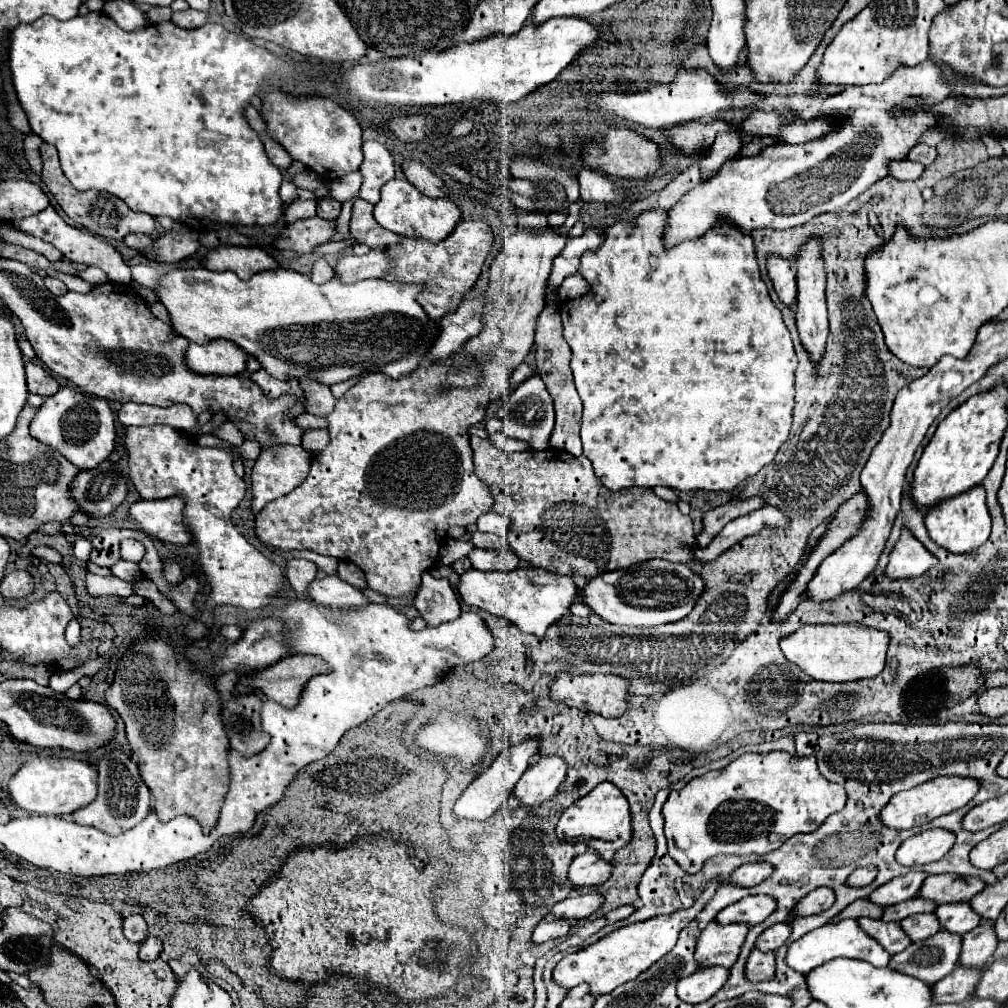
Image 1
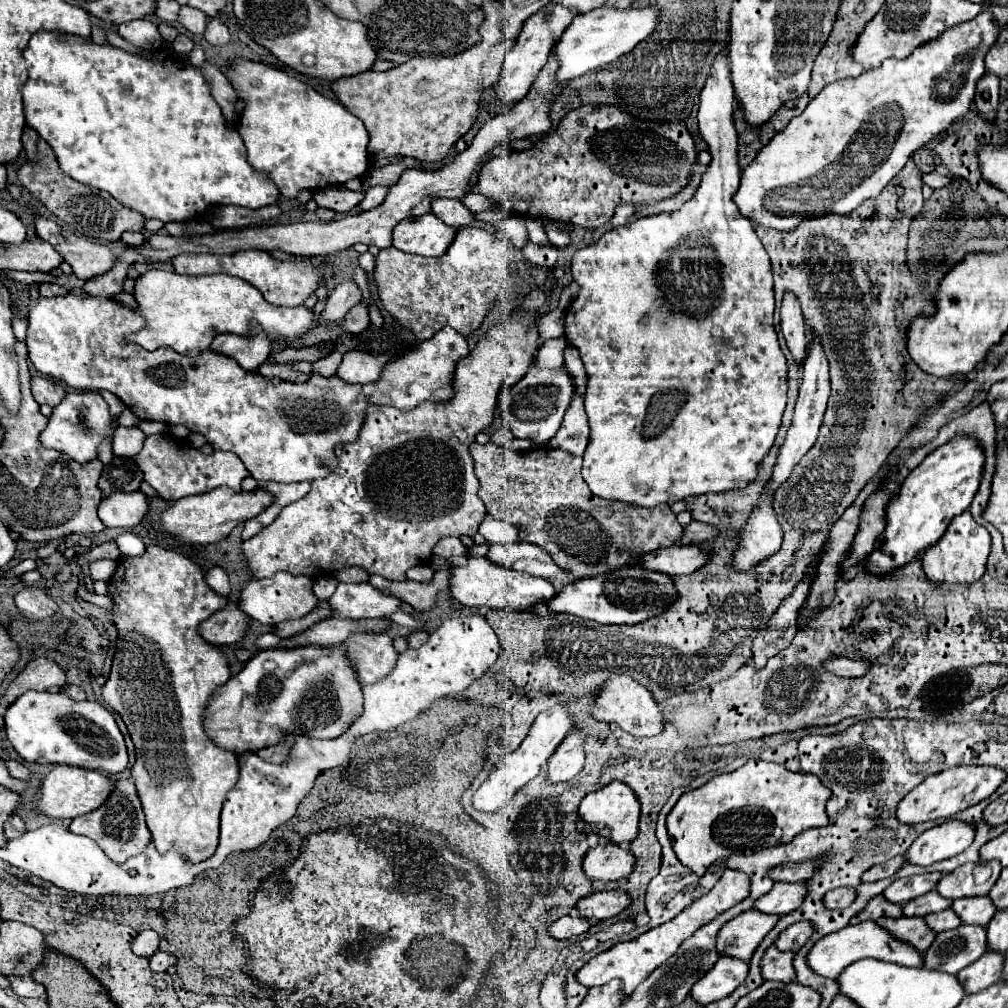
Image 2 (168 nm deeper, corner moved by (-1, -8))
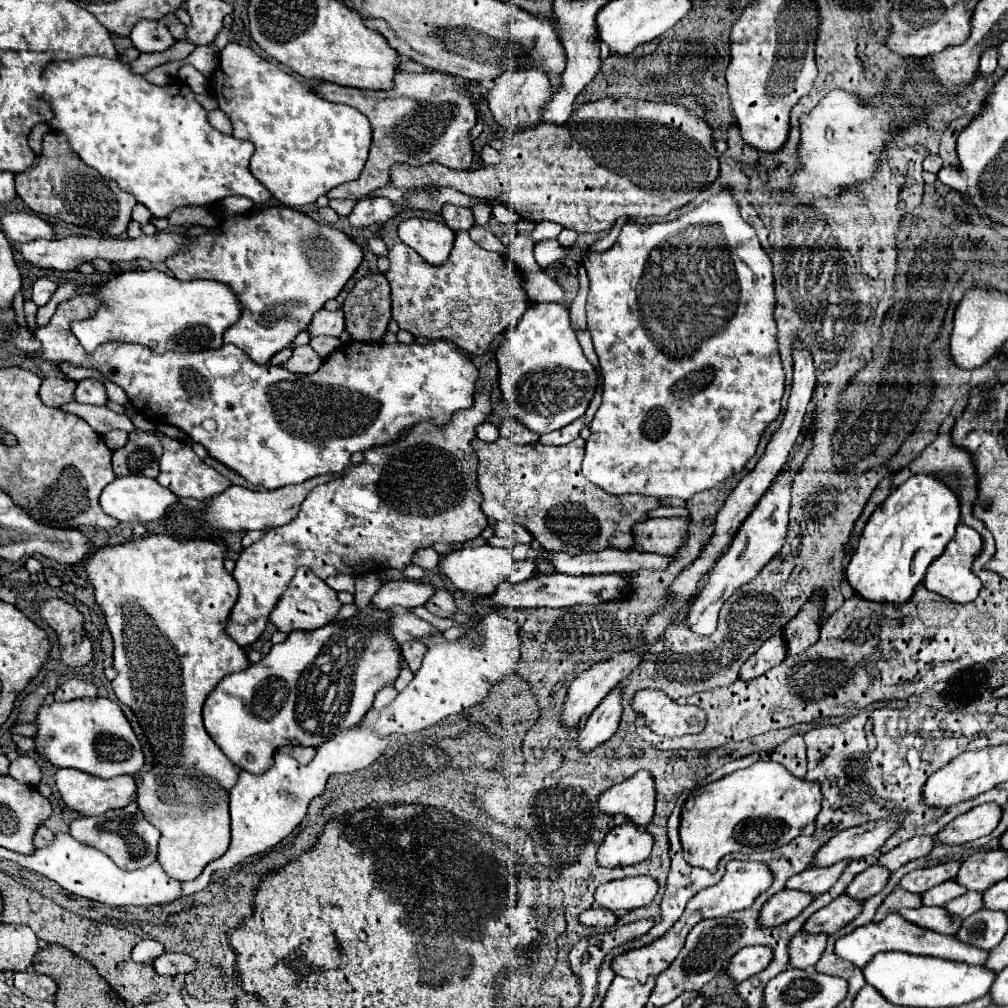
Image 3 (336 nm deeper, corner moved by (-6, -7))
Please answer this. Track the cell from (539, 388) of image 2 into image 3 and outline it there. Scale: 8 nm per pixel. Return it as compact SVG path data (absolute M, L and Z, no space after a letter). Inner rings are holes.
M554 302L530 304L520 322L503 333L496 360L498 388L504 394L506 410L538 434L580 418L602 384L570 326L568 308Z

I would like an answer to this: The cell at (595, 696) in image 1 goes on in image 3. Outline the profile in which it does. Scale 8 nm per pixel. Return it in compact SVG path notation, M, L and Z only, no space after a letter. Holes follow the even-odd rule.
M640 690L632 708L646 720L648 728L660 736L700 734L706 726L706 712L702 708L670 700L658 690Z

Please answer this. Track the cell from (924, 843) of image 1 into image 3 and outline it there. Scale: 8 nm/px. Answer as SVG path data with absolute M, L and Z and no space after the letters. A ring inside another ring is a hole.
M996 802L980 804L972 808L970 812L962 814L954 822L950 822L938 836L936 840L948 842L948 844L964 844L972 842L976 838L988 836L1000 822L1002 818L1002 808Z

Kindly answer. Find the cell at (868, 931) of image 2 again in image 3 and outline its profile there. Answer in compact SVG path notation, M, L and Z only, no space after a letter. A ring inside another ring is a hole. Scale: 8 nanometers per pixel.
M888 914L882 922L872 922L862 928L856 928L854 932L850 932L848 936L836 942L836 954L848 962L854 962L860 968L866 966L878 952L888 952L888 950L900 950L908 954L936 956L936 958L948 958L956 962L972 962L972 964L984 964L988 958L988 950L966 944L958 940L958 936L946 936L928 928L912 926L912 922L906 922L900 914Z

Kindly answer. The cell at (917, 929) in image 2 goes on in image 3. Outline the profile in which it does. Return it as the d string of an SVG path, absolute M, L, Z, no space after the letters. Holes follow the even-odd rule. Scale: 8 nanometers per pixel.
M920 906L914 910L902 908L898 910L908 922L936 930L940 934L956 934L962 926L962 918L956 918L952 914L946 912L946 908L942 906Z

